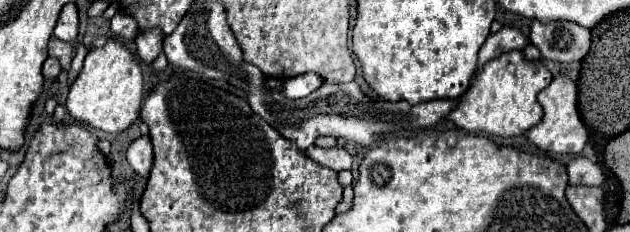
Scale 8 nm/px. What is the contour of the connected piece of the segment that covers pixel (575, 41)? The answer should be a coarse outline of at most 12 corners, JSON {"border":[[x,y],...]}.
{"border":[[534,20],[530,42],[546,60],[578,62],[590,32]]}

